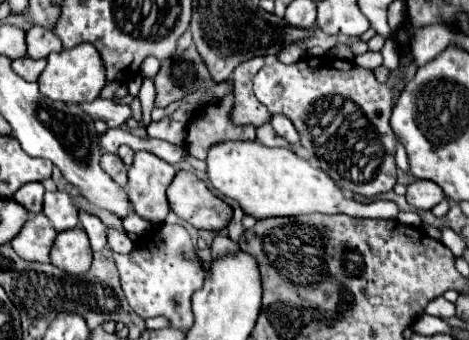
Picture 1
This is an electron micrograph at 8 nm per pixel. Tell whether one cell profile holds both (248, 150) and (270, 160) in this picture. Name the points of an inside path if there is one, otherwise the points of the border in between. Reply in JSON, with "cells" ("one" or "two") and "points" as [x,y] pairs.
{"cells":"one","points":[[259,154]]}

